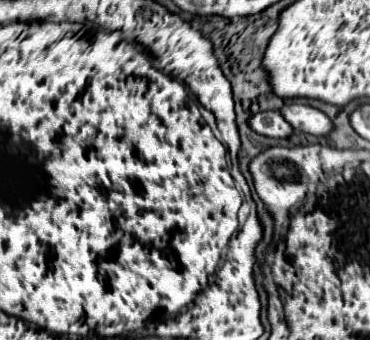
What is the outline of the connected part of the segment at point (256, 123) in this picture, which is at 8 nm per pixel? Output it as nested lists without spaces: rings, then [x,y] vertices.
[[[259,111],[259,113],[251,115],[247,123],[255,133],[273,137],[273,139],[289,137],[293,131],[293,127],[289,127],[289,123],[285,123],[285,119],[281,119],[281,115],[277,115],[277,111]]]

